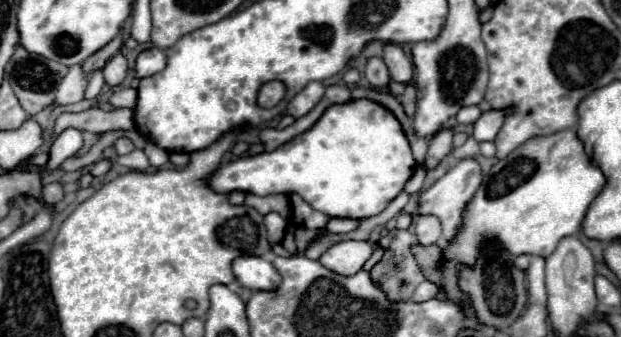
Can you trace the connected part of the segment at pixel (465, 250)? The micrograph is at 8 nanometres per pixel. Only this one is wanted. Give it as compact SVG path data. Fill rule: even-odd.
M573 128L531 138L483 176L473 200L463 210L461 230L441 248L443 258L453 258L463 266L475 266L481 246L489 242L507 248L513 256L529 254L547 258L561 238L579 234L581 220L603 184L603 172L585 156Z

